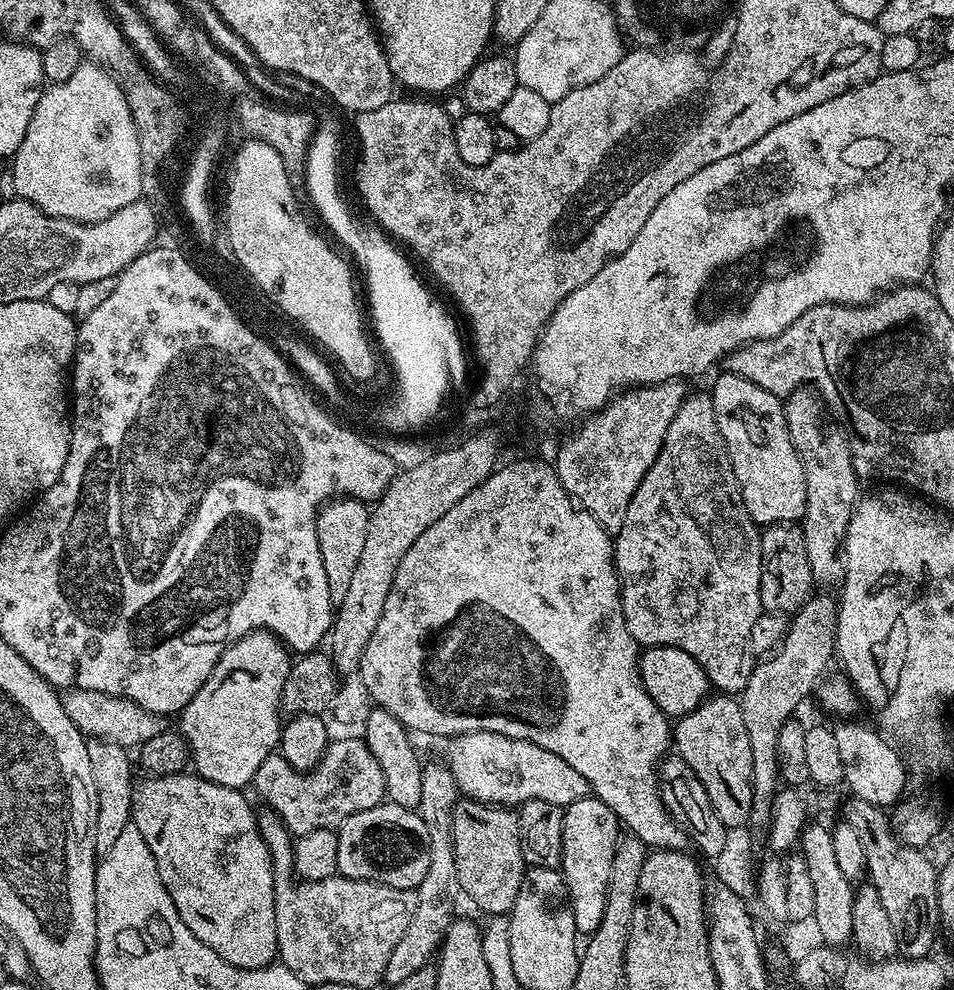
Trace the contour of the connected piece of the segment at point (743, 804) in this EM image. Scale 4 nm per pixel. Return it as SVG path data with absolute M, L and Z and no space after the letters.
M712 694L697 708L679 717L674 724L674 752L698 774L698 782L706 786L710 806L714 806L725 829L743 829L752 809L752 755L739 699L728 694Z

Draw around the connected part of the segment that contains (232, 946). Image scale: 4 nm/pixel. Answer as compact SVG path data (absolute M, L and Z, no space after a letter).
M188 770L171 772L168 776L149 775L144 779L148 780L142 781L141 784L139 781L132 790L131 823L138 830L138 834L142 834L142 838L146 838L146 846L150 846L150 850L154 854L154 862L158 866L162 886L166 886L170 898L174 902L182 922L186 922L190 934L194 934L194 938L198 938L198 942L210 946L210 950L214 950L235 968L264 968L267 964L273 963L278 956L276 951L276 911L274 910L274 882L276 879L272 873L272 855L258 827L257 813L255 811L252 813L252 808L248 805L247 798L244 797L245 793L239 788L227 788L218 786L209 780L203 780L201 776Z

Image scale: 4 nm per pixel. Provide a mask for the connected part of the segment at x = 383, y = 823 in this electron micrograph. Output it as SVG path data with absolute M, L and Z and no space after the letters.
M385 802L340 821L336 837L338 838L336 871L341 876L351 880L369 880L386 886L413 890L420 885L422 878L426 878L426 870L430 867L430 842L419 811Z

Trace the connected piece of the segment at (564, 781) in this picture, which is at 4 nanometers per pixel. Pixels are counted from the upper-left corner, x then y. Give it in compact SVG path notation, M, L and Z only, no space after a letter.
M464 732L451 741L452 760L450 767L454 774L457 789L467 799L478 800L482 804L499 804L501 806L519 806L527 800L541 800L567 806L578 802L578 798L589 795L590 789L586 778L574 770L562 758L542 750L542 746L534 746L534 742L526 742L518 738L503 736L497 732Z

